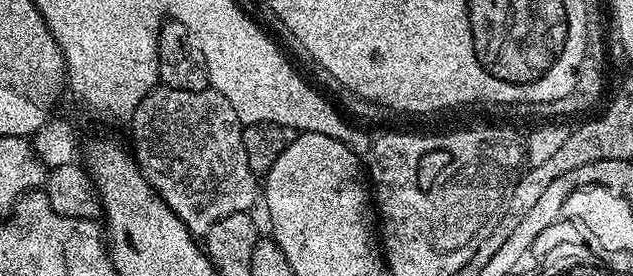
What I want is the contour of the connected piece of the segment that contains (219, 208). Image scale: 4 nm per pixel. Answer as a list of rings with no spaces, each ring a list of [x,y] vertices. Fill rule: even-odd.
[[[156,87],[148,97],[141,99],[129,118],[129,124],[130,144],[133,146],[133,156],[139,170],[192,235],[205,235],[209,227],[213,227],[213,223],[217,223],[217,219],[223,219],[225,215],[254,210],[255,200],[258,197],[260,200],[261,197],[261,185],[245,155],[244,124],[239,120],[237,111],[233,111],[233,103],[229,103],[225,95],[221,95],[213,87],[201,91]]]

